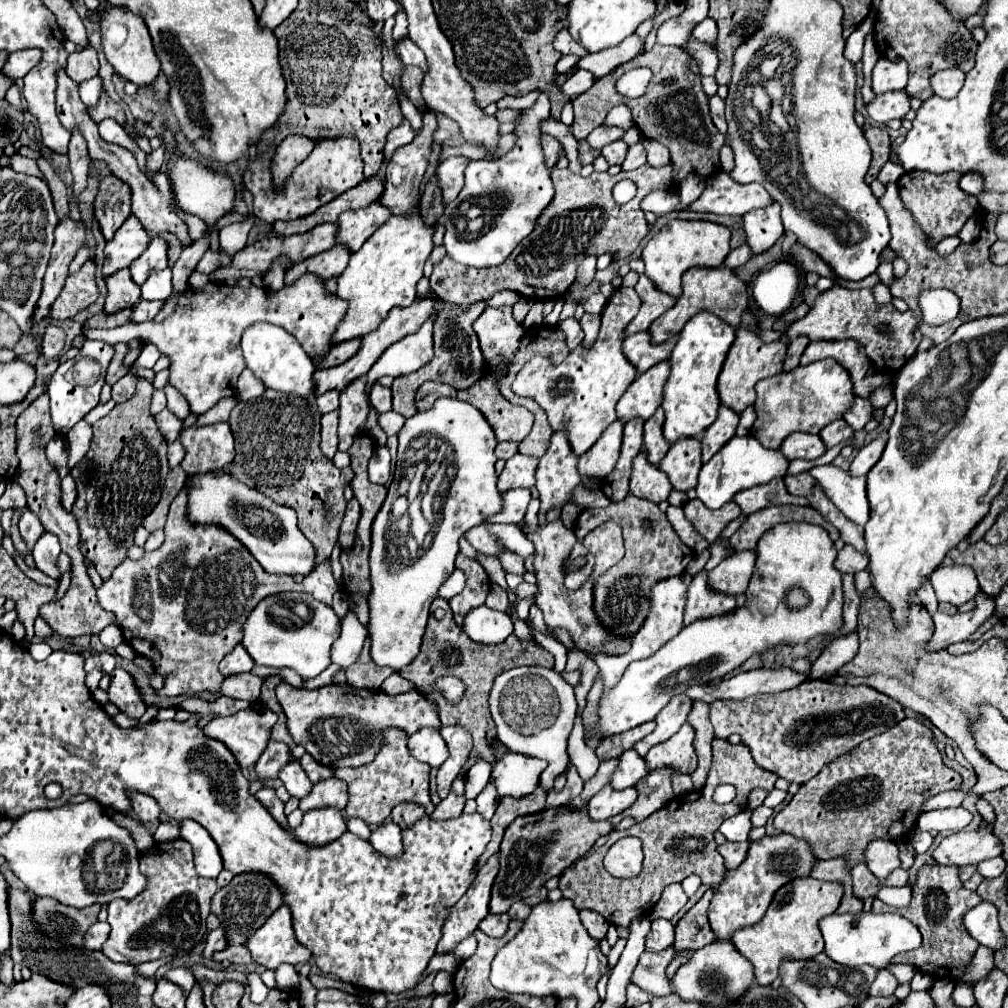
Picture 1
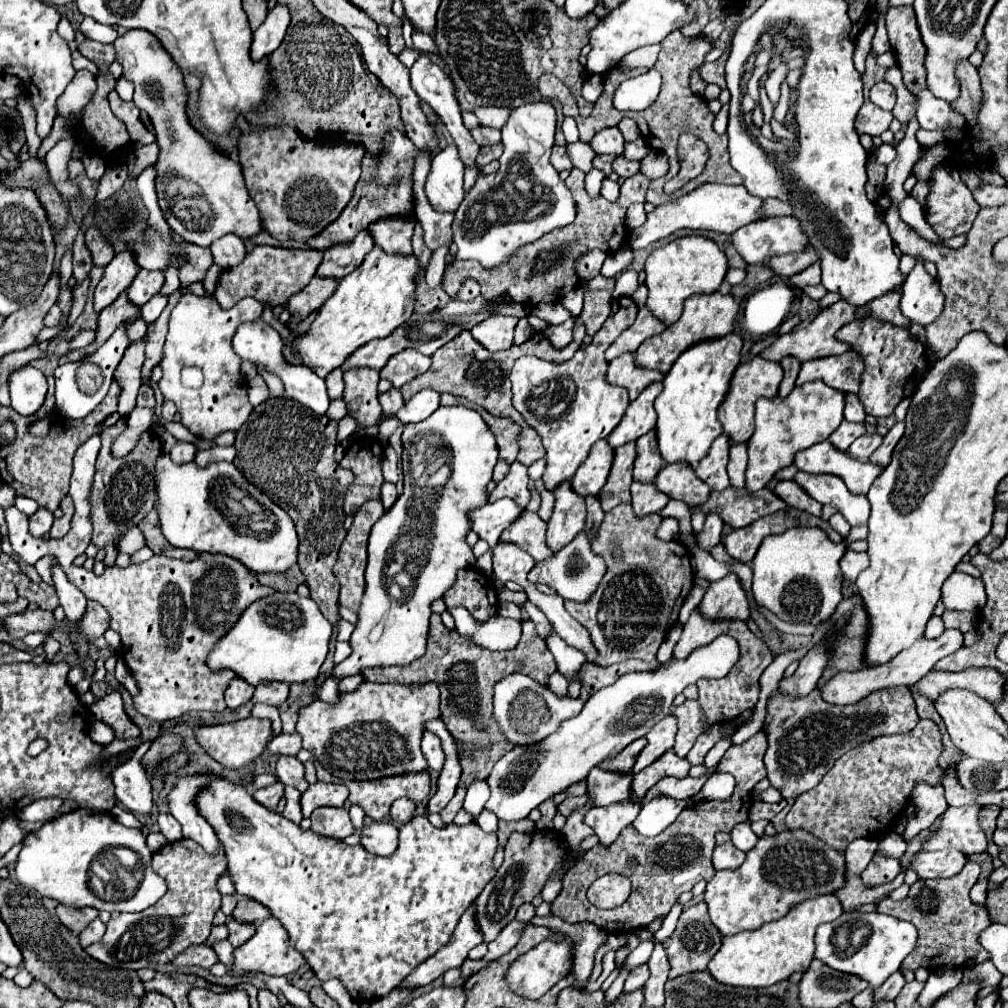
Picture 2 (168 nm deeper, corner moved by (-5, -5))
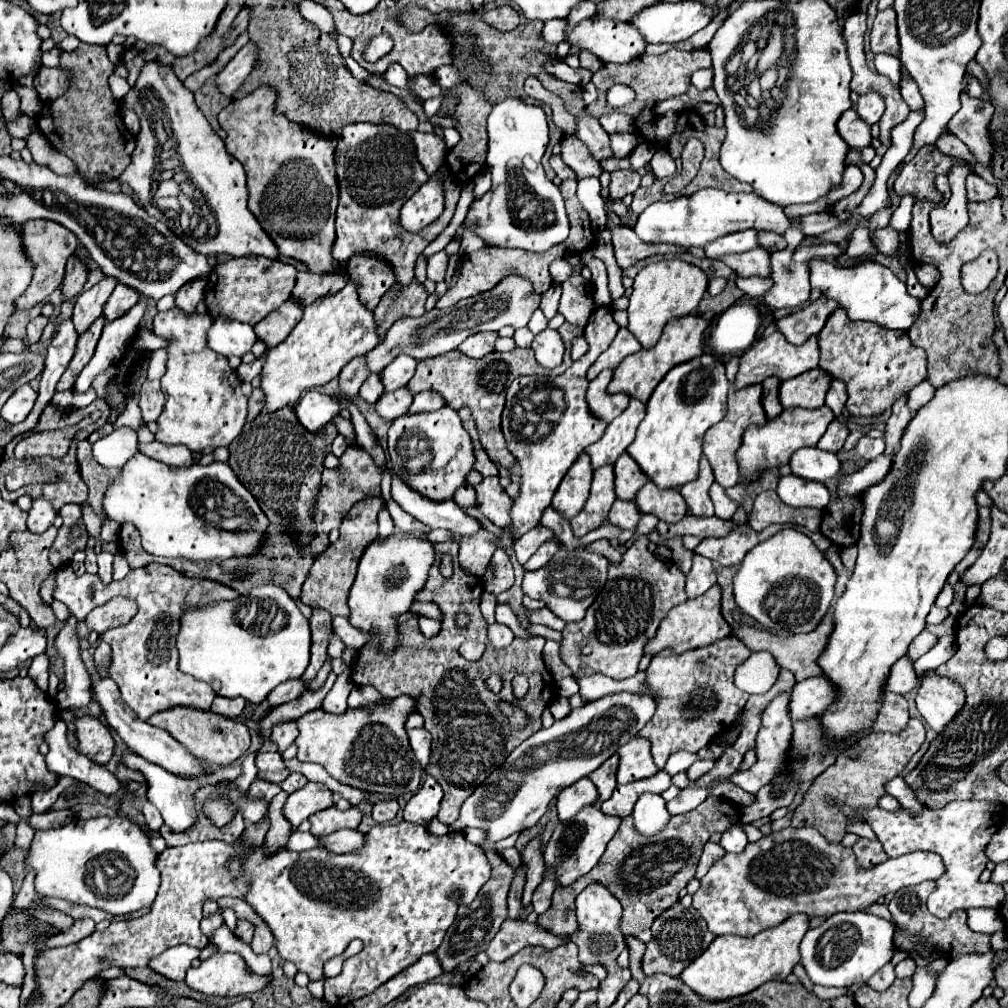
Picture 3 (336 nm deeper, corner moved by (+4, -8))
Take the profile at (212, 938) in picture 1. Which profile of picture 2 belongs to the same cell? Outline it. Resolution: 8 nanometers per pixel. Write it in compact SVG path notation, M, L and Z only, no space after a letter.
M229 920L227 928L229 928L229 938L227 940L237 948L237 946L241 946L243 942L247 942L255 934L257 924L243 924L239 920Z

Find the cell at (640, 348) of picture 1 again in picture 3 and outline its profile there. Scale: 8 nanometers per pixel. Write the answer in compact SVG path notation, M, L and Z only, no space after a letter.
M604 369L596 379L590 381L588 393L586 393L586 401L590 405L590 411L598 417L602 417L604 421L612 421L614 417L618 417L630 401L630 395L618 393L618 395L610 395L606 391L608 383L612 381L612 369Z

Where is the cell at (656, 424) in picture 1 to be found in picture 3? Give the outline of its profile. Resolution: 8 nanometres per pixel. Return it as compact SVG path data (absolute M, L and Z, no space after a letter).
M624 451L618 461L614 463L614 473L616 473L616 495L618 499L626 499L632 501L638 493L638 489L648 483L648 477L644 475L644 471L640 471L640 465L636 465L636 461L628 455L628 451Z

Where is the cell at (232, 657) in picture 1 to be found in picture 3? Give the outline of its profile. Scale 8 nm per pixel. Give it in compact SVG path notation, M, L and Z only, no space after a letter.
M216 697L214 703L212 703L212 713L224 715L224 717L238 717L242 713L244 705L246 705L246 701L240 699L240 697L234 697L234 699Z

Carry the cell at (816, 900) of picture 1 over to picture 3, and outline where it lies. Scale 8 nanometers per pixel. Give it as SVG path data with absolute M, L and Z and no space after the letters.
M804 913L788 917L784 923L770 927L752 939L748 937L734 937L734 935L722 935L716 937L710 947L696 959L688 969L680 973L680 979L690 985L698 995L704 999L730 999L736 995L746 995L760 987L766 981L784 981L794 965L800 961L800 941L808 931L810 917Z

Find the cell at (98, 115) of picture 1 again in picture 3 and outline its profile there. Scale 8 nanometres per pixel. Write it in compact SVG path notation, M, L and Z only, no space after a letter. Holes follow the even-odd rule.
M80 43L78 49L62 53L60 67L72 71L72 85L66 95L50 101L50 105L44 105L42 113L38 115L38 127L56 151L64 153L76 163L82 179L86 179L88 183L96 183L98 173L118 177L130 163L134 137L124 127L120 103L112 97L108 87L108 77L112 75L114 63L108 59L104 47ZM54 133L58 137L54 137ZM130 141L132 147L128 147Z

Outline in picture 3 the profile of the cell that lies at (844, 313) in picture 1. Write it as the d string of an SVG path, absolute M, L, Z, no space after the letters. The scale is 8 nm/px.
M778 331L758 339L742 357L740 357L740 371L736 375L734 385L736 387L748 387L752 383L762 383L768 375L776 375L782 381L796 377L800 373L806 373L814 367L818 367L818 359L820 359L820 347L818 347L818 335L812 335L812 339L808 339L804 345L796 347L792 343L788 343L788 339L784 339L784 335L780 335Z

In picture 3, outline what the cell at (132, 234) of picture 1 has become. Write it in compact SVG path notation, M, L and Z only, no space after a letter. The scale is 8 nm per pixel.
M104 275L104 279L98 281L98 285L80 293L74 305L74 315L72 315L72 321L78 333L86 331L102 315L102 307L112 295L116 285L118 285L116 279L108 279L108 275Z

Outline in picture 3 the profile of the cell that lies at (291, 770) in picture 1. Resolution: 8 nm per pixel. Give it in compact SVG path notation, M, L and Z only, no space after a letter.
M258 753L256 765L260 771L284 771L284 759L280 753Z

